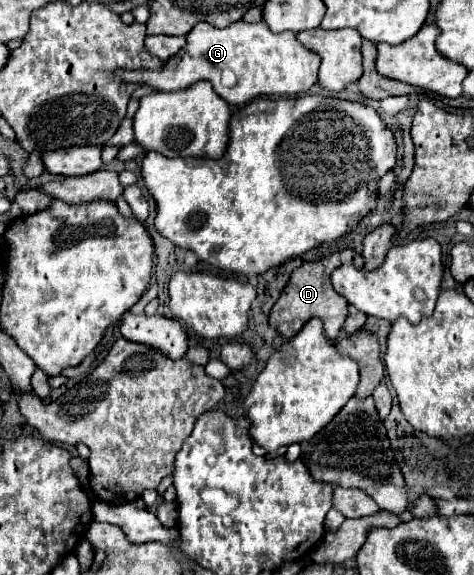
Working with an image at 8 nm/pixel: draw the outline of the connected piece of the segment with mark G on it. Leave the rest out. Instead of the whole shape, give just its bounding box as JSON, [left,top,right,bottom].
[118,21,320,105]

